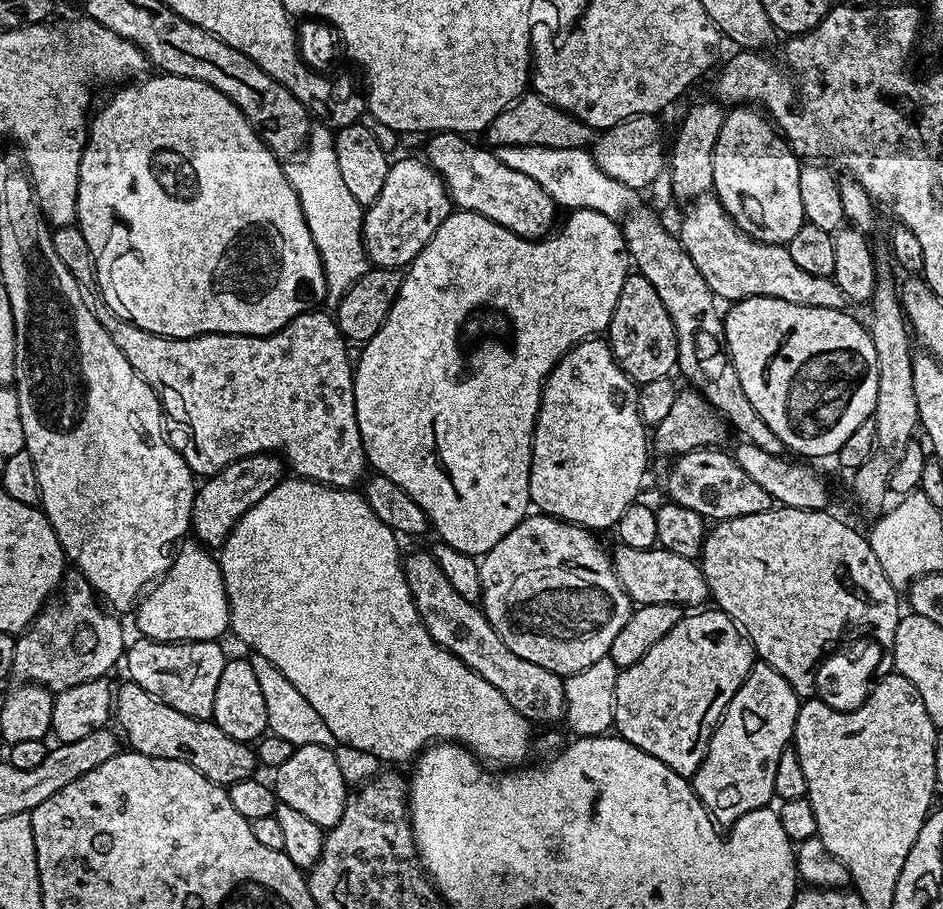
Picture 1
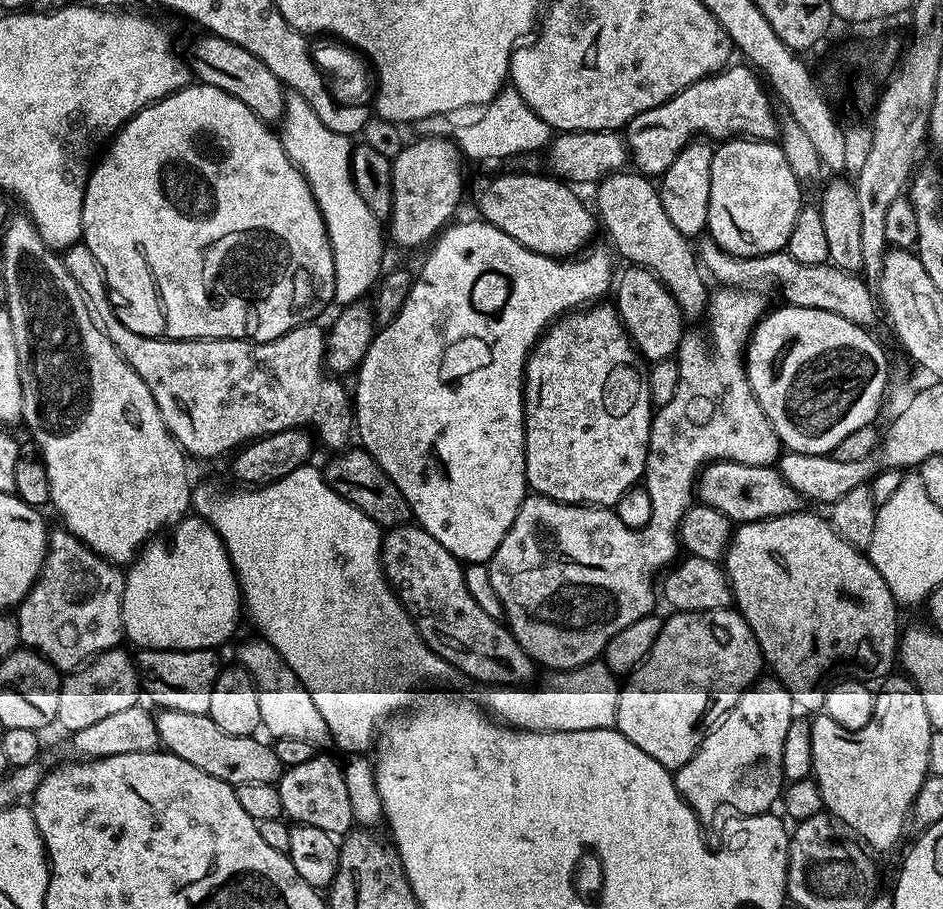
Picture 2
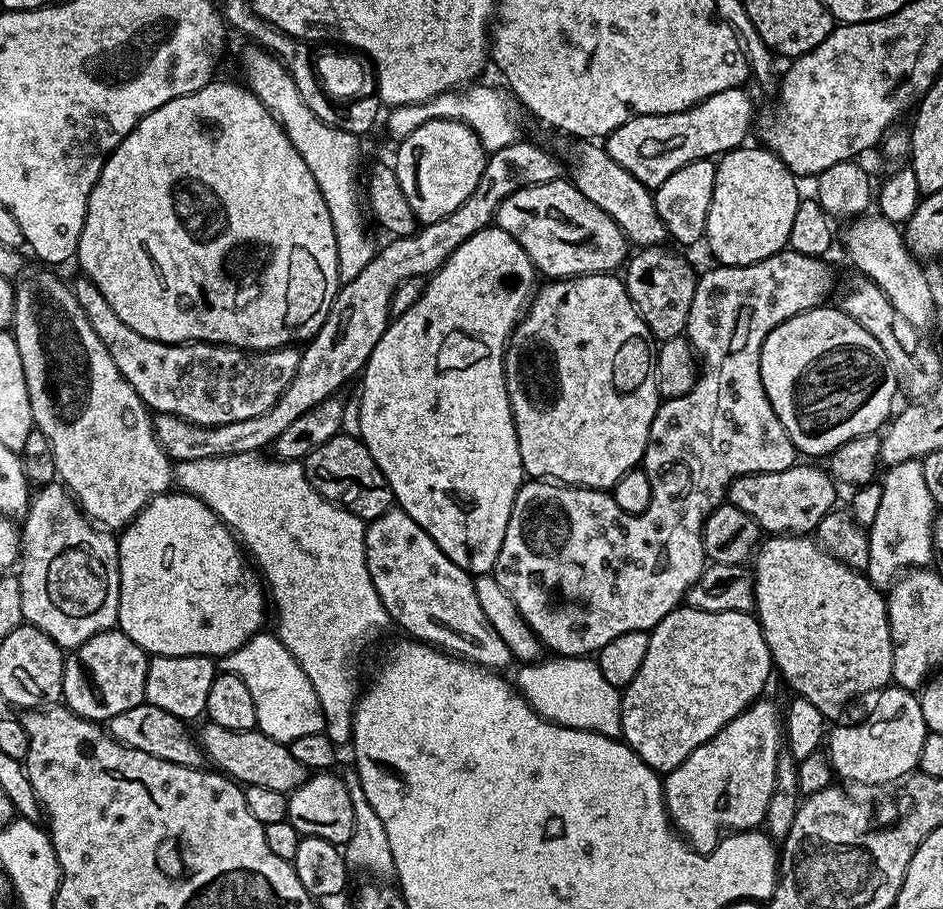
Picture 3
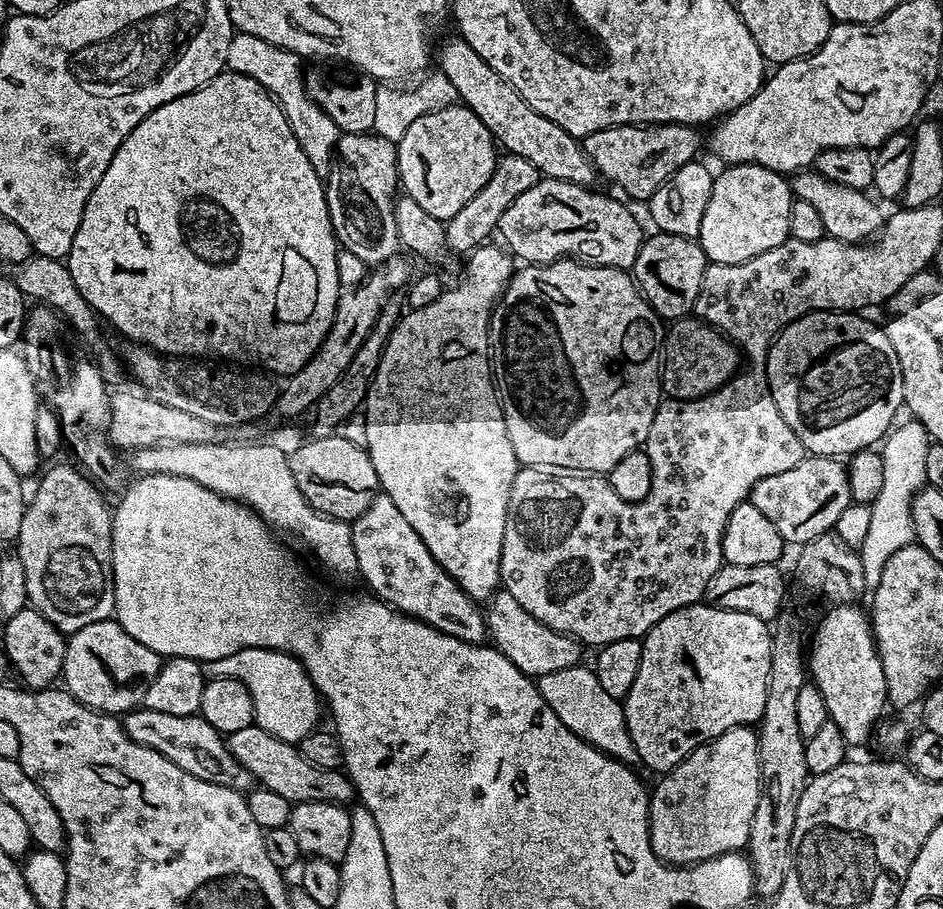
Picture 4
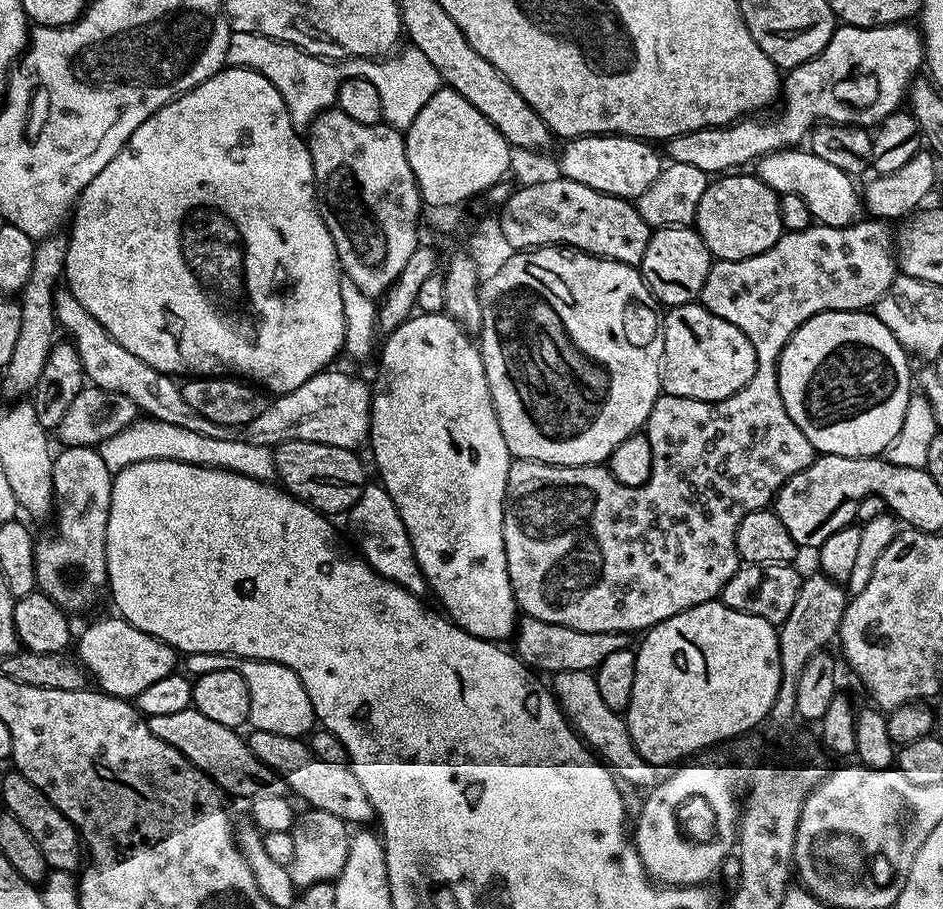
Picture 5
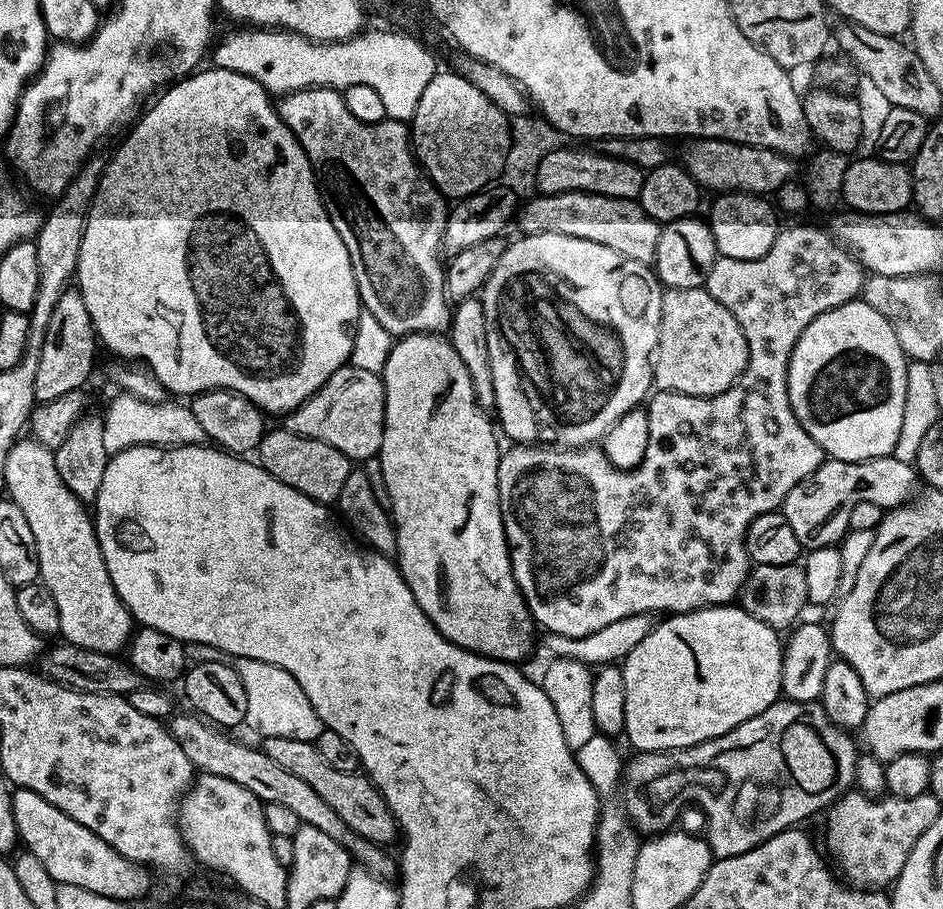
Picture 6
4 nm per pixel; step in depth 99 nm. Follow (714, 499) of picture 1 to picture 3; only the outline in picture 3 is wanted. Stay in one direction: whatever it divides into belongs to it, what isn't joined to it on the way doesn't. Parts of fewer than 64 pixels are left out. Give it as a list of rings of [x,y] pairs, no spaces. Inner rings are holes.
[[[797,462],[793,468],[781,472],[740,476],[728,487],[727,503],[738,506],[742,514],[750,514],[765,533],[793,536],[815,533],[822,518],[837,507],[838,485],[823,467],[815,468],[812,464],[815,463]]]

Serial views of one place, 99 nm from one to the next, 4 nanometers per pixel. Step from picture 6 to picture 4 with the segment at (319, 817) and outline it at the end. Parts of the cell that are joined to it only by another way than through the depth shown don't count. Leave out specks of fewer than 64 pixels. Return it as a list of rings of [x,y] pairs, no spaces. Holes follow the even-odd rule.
[[[141,706],[127,713],[122,723],[126,734],[130,734],[134,742],[150,746],[150,750],[158,750],[158,754],[170,758],[174,766],[182,766],[186,774],[194,774],[194,778],[202,782],[214,782],[218,786],[233,788],[235,792],[241,794],[247,793],[253,787],[254,781],[250,770],[246,770],[246,766],[242,766],[238,758],[230,754],[227,739],[199,714],[175,716]]]

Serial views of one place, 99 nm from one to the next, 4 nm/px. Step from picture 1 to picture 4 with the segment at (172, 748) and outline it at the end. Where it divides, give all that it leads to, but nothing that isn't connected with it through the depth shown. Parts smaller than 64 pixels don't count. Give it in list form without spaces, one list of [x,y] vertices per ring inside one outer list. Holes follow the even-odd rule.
[[[254,722],[246,726],[246,730],[234,730],[227,733],[228,749],[234,758],[246,770],[250,770],[253,781],[261,788],[274,790],[274,794],[282,794],[295,806],[302,802],[330,802],[331,804],[351,805],[354,800],[354,789],[351,780],[343,771],[322,766],[310,766],[306,758],[302,758],[299,747],[282,742],[282,738],[274,738],[266,730],[262,730]]]

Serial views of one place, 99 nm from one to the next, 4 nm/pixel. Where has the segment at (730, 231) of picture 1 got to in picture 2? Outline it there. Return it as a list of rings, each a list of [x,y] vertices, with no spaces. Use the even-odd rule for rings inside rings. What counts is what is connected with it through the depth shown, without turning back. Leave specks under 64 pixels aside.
[[[711,238],[701,239],[698,244],[698,258],[703,269],[716,280],[715,283],[729,288],[741,288],[751,292],[777,288],[784,295],[783,303],[794,308],[813,308],[838,314],[861,326],[872,326],[878,312],[878,300],[863,275],[838,270],[831,264],[803,264],[789,252],[775,252],[754,258],[730,255],[713,242]]]

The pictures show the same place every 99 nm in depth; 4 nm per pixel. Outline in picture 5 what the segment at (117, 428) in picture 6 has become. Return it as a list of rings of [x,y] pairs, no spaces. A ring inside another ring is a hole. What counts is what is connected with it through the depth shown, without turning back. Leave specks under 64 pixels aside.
[[[138,418],[130,426],[126,426],[126,430],[118,430],[118,434],[99,444],[98,451],[102,462],[106,462],[106,466],[114,474],[134,462],[147,460],[177,460],[207,468],[226,468],[229,472],[265,482],[271,481],[276,474],[271,448],[250,442],[208,438],[206,434],[198,434],[195,430],[186,430],[183,426],[174,426],[171,422],[151,418]]]

